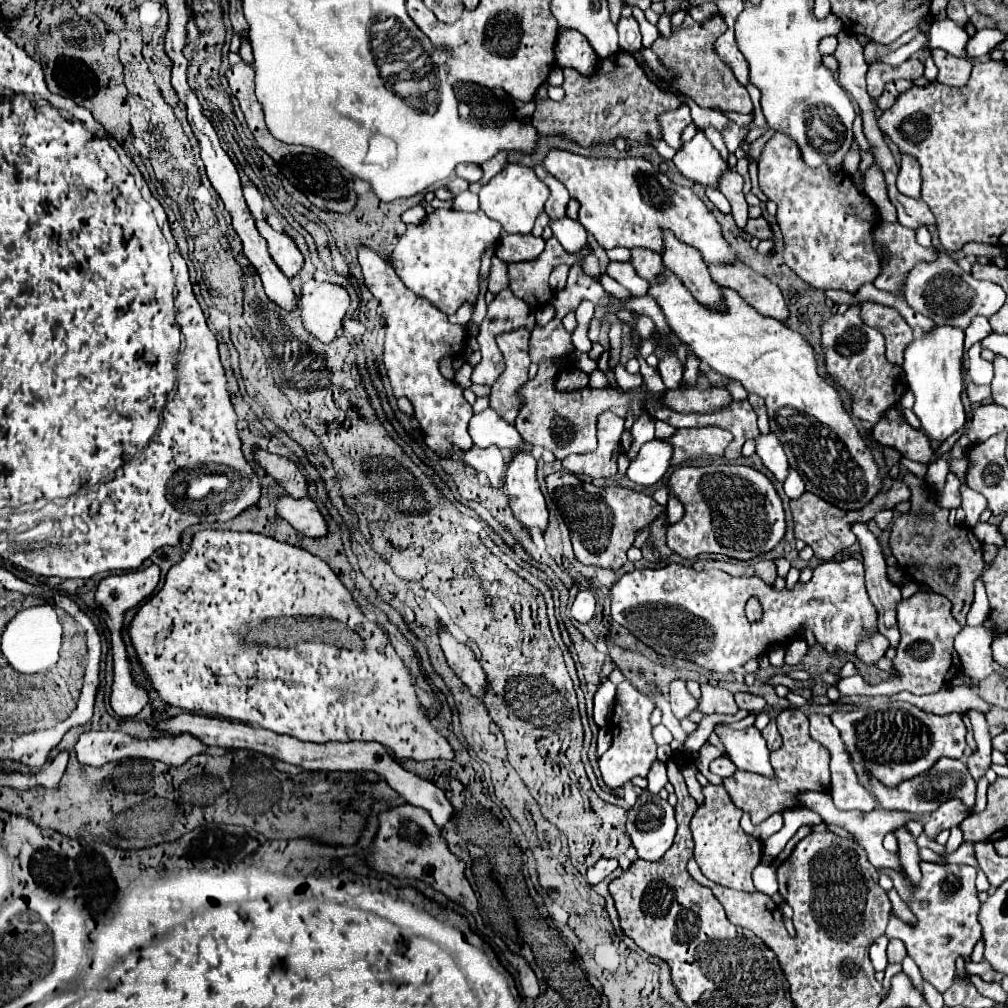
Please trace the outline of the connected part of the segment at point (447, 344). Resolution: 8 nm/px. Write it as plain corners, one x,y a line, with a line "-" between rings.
367,245
357,247
357,259
363,269
365,287
373,293
383,309
381,319
385,323
383,343
383,365
395,397
407,397
415,409
415,419
429,449
439,453
443,459
451,457
453,447
461,451
471,449
473,441
467,433
467,423
473,417
471,405
463,397
453,381
445,379
439,371
443,357
461,357
467,347
467,327
449,323
447,315
431,305
427,299
411,293
401,279
395,275
391,261

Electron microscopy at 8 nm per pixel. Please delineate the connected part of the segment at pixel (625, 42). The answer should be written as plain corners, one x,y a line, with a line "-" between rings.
621,17
619,25
619,47
625,51
637,51
641,47
641,31
639,31
639,23
633,17

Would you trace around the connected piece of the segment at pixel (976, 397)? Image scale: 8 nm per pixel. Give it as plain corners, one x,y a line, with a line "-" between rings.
966,381
966,390
969,393
969,401
971,403
981,403
985,399
989,399
991,395
991,387
989,385
973,385
972,381

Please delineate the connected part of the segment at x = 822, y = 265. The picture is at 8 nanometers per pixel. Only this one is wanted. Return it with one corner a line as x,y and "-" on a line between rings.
775,133
763,147
759,157
759,187
761,191
777,203
777,221
781,225
785,237
785,263
811,287
815,289
845,289
857,291
859,285
873,281
881,267
879,257
873,249
873,227
877,225
877,217
873,215
871,199
865,193
859,193
853,185
851,177
843,171
831,175
829,169
823,167
807,167
799,157
799,147
795,141
787,139
783,133

